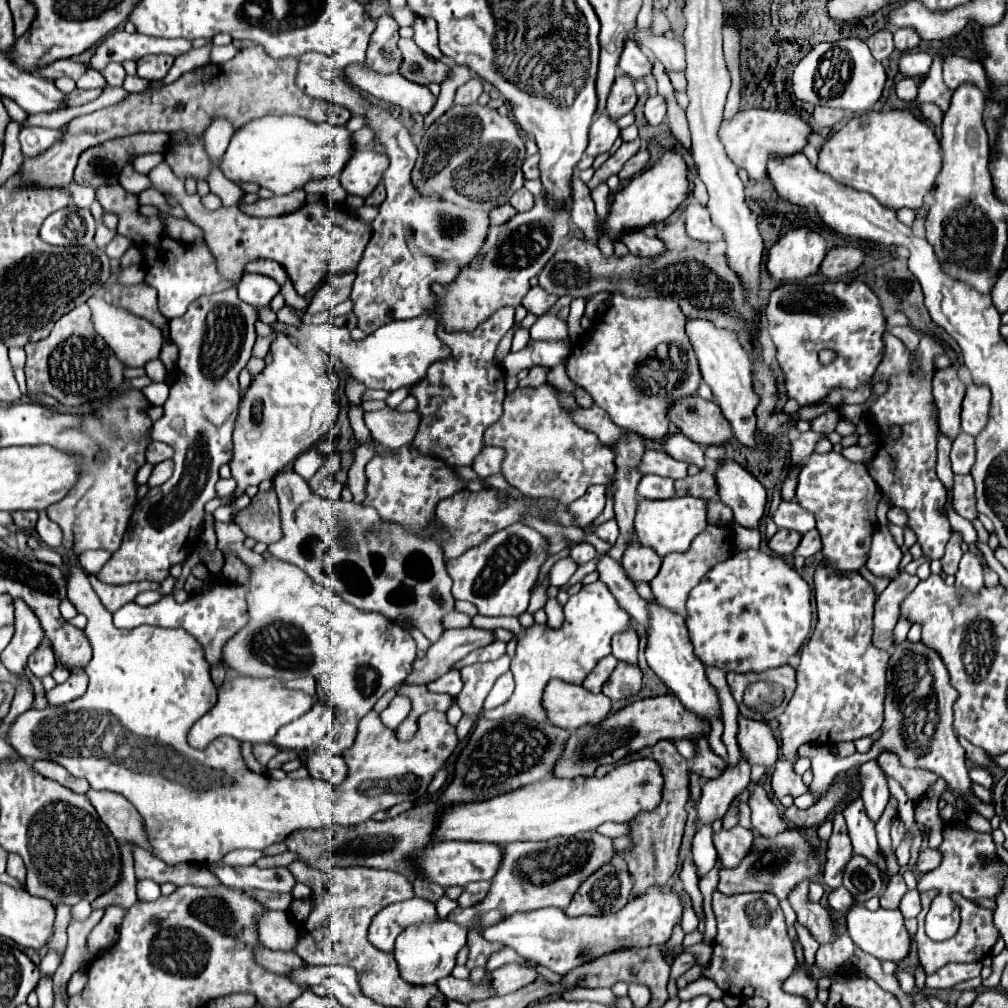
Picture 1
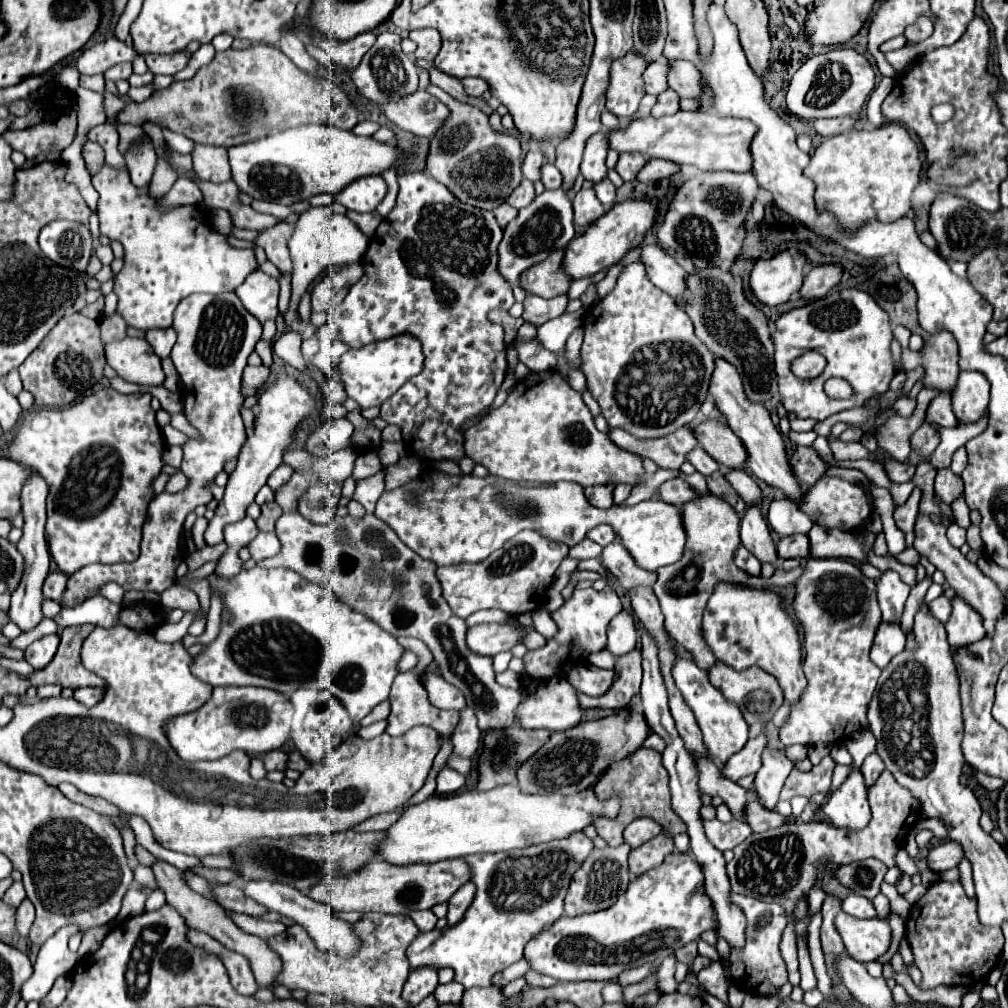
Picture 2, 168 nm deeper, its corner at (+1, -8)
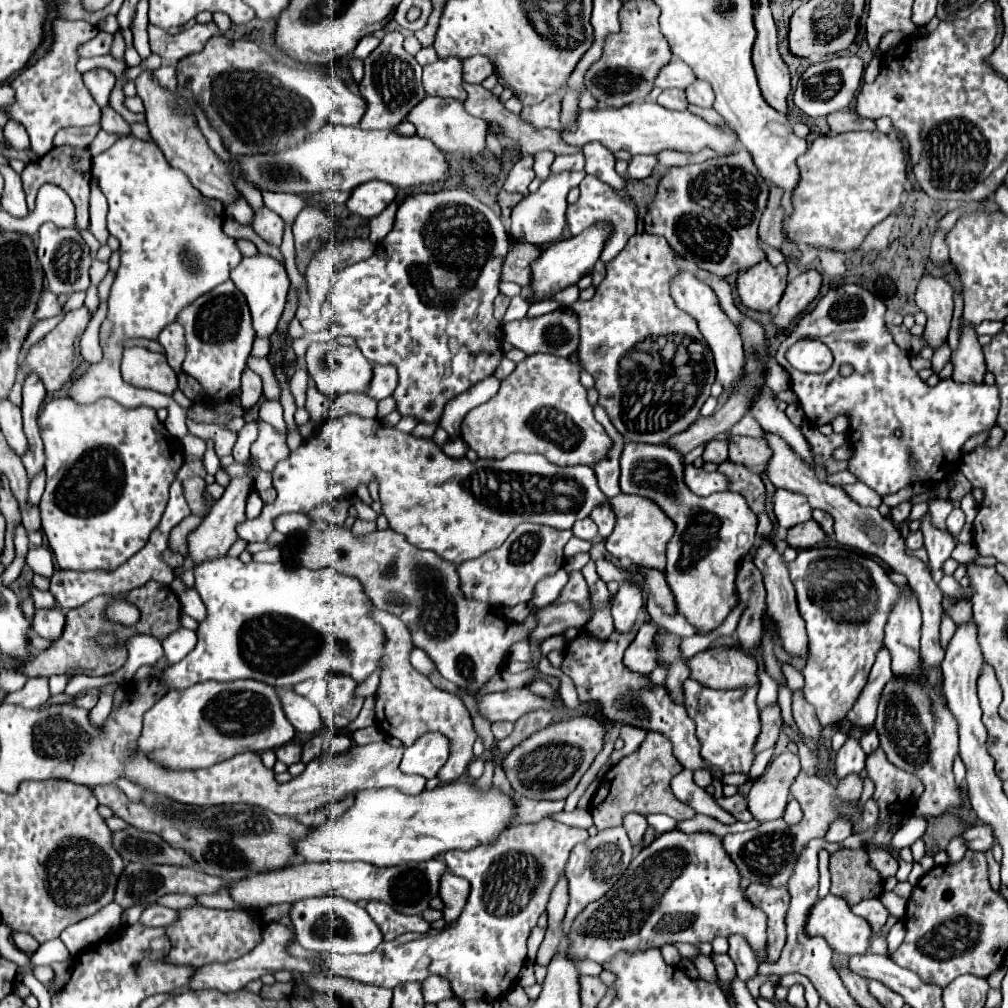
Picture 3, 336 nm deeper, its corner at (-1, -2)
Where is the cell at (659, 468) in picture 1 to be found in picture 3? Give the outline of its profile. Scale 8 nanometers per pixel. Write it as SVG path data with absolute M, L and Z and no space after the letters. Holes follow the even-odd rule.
M528 355L500 381L500 389L490 401L466 413L460 425L462 439L478 457L488 459L504 459L512 453L540 453L554 465L594 465L598 457L608 453L610 441L594 419L586 389L580 383L580 371L582 367L576 361L568 363L564 357Z

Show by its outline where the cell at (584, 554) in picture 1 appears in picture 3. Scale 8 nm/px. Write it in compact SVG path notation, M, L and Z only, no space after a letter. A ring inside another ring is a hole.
M586 517L586 519L580 519L580 521L576 521L576 523L574 523L572 533L574 533L578 539L592 541L592 539L596 537L598 529L596 529L596 523L594 523L590 517Z

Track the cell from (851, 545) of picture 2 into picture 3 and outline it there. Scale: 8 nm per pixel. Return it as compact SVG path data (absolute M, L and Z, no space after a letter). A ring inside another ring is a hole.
M814 509L814 511L812 511L812 517L822 525L822 529L826 531L826 535L828 535L828 537L832 537L832 535L834 535L830 513L826 513L826 511L822 511L822 509Z

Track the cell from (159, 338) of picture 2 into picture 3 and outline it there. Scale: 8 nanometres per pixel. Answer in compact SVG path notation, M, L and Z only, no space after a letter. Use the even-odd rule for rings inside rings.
M170 323L158 337L158 343L164 347L168 363L172 369L180 371L180 365L186 355L184 347L184 327L180 323Z

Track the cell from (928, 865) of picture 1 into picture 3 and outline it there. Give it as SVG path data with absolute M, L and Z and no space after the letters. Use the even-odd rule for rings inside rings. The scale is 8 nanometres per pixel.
M990 825L970 827L968 831L964 831L964 839L968 841L968 849L976 849L976 851L988 851L996 841Z

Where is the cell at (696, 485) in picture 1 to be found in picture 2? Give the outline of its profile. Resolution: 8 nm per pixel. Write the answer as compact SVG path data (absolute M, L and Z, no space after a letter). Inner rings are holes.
M716 471L714 475L710 475L710 477L706 479L706 483L708 483L708 491L710 491L712 495L724 499L726 503L730 503L730 507L734 507L736 513L742 515L742 511L744 511L746 505L744 505L744 501L738 497L738 493L730 487L730 483L724 479L722 471Z

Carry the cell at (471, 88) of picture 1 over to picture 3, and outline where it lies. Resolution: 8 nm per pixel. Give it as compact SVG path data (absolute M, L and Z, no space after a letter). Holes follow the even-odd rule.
M474 55L474 57L464 59L464 81L466 83L482 83L492 73L494 73L494 67L488 57Z

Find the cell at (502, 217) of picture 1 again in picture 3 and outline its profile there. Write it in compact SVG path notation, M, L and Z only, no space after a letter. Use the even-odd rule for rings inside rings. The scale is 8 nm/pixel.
M504 189L498 193L498 205L500 205L500 213L502 213L504 219L510 217L512 209L516 207L516 203L518 203L522 197L524 197L524 195L520 195L520 193L508 193L508 191L504 191Z

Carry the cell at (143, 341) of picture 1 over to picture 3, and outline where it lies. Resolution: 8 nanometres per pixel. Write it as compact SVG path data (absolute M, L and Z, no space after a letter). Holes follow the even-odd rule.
M128 347L122 357L122 377L126 383L172 395L178 389L176 371L168 365L164 353L154 353L144 347Z

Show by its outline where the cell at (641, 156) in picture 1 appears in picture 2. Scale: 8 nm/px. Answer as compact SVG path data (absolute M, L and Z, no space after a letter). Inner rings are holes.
M648 159L646 165L638 171L636 181L640 183L650 183L650 181L658 181L658 179L666 179L674 173L678 173L680 167L676 163L670 163L666 159Z

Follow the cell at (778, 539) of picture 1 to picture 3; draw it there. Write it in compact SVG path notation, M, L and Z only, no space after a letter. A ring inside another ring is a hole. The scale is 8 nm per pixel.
M810 519L802 525L796 525L788 531L788 545L794 549L812 549L816 543L820 543L822 539L826 539L826 533L822 531L822 527Z

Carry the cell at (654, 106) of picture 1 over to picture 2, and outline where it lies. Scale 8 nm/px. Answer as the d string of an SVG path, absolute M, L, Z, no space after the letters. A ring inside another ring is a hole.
M666 89L666 91L662 91L660 95L658 95L658 103L652 107L652 117L666 117L666 115L674 115L680 107L678 107L678 95L674 93L674 91L670 91L670 89Z

